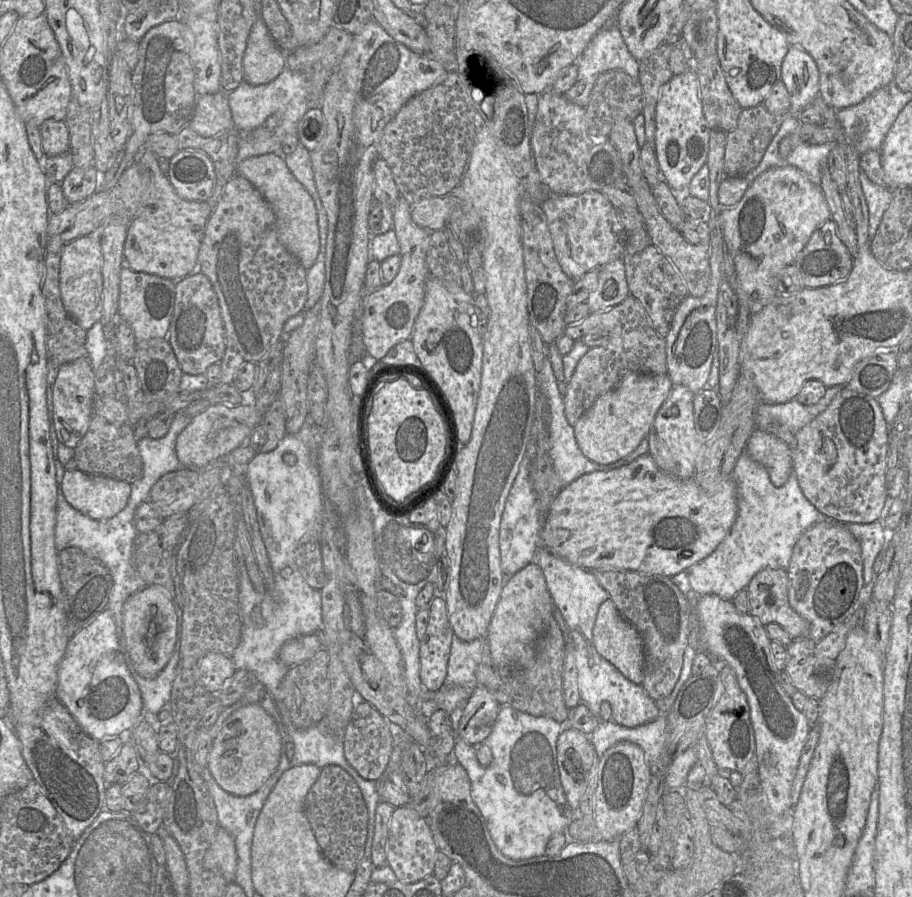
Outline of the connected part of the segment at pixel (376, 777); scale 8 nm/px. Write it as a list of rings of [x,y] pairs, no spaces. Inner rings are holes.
[[[359,699],[342,735],[344,756],[356,772],[366,780],[379,781],[393,750],[389,722],[368,702]]]

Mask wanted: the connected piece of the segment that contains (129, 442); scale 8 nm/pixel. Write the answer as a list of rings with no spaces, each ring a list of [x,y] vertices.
[[[92,415],[89,428],[74,448],[77,470],[92,476],[105,476],[119,479],[130,485],[142,476],[142,460],[133,436],[133,428],[125,423],[114,425],[100,416]]]

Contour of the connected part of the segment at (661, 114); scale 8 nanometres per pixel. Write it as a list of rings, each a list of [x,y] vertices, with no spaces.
[[[694,70],[673,76],[661,89],[656,106],[656,131],[654,151],[657,162],[663,174],[664,181],[672,191],[687,191],[695,174],[706,163],[709,152],[711,129],[703,114],[700,88]]]

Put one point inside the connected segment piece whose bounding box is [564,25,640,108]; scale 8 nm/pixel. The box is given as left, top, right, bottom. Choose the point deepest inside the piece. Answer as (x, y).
(607, 50)

